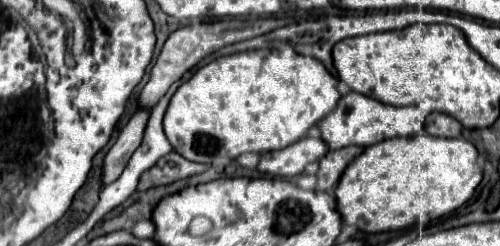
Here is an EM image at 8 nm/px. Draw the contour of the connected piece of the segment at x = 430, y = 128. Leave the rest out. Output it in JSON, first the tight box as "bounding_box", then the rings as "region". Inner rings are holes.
{"bounding_box":[426,112,460,138],"region":[[[432,112],[426,118],[426,132],[430,136],[438,136],[438,138],[458,138],[460,136],[460,122],[454,120],[452,116],[440,114],[440,112]]]}

